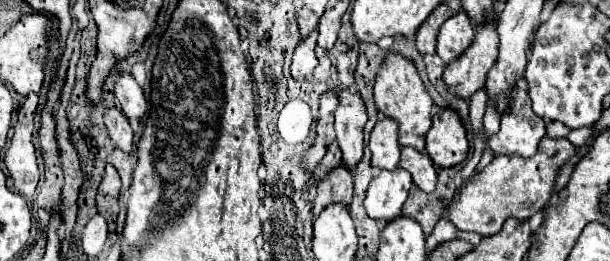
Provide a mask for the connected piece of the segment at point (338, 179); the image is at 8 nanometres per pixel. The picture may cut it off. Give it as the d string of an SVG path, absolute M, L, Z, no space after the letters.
M338 167L330 171L322 181L318 181L318 193L314 199L312 213L318 215L330 203L342 203L348 207L352 199L352 183L354 183L352 173L346 167Z

